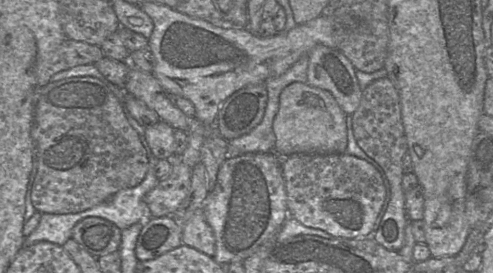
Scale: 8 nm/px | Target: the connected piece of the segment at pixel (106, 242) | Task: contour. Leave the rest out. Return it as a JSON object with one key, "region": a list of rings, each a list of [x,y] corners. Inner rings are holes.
{"region":[[[87,217],[79,221],[72,230],[71,238],[92,256],[101,256],[118,251],[122,230],[100,217]]]}

